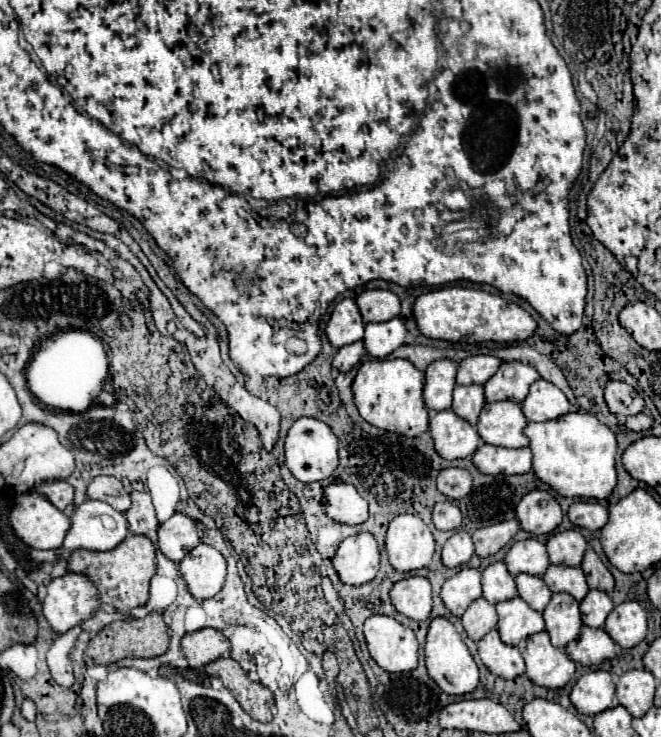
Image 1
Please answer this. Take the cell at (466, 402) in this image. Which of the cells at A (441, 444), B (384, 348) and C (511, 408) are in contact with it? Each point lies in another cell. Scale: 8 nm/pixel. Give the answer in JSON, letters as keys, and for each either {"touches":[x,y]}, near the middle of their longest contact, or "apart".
{"A":{"touches":[462,417]},"B":"apart","C":{"touches":[479,414]}}

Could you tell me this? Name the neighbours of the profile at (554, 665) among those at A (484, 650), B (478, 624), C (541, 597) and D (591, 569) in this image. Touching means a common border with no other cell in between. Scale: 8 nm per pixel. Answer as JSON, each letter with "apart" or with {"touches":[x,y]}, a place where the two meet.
{"A":{"touches":[522,658]},"B":"apart","C":"apart","D":"apart"}

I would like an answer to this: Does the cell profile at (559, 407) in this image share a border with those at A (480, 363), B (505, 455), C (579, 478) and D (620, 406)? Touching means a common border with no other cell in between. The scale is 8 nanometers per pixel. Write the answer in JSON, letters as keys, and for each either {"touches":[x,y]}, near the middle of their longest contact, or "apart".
{"A":"apart","B":"apart","C":{"touches":[552,419]},"D":"apart"}

